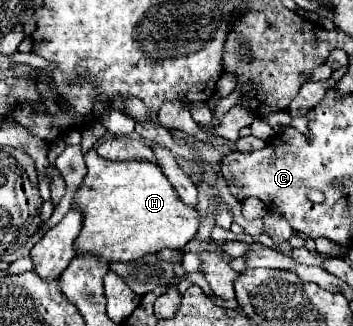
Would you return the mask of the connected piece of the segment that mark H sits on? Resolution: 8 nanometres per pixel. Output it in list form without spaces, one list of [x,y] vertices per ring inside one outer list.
[[[95,149],[85,155],[87,175],[83,187],[75,191],[73,209],[83,213],[83,229],[75,239],[77,255],[91,253],[97,255],[99,261],[115,263],[115,261],[133,261],[149,253],[157,253],[161,249],[183,249],[189,243],[199,227],[199,211],[185,205],[177,199],[173,185],[167,181],[159,165],[149,161],[109,161],[101,159]]]

